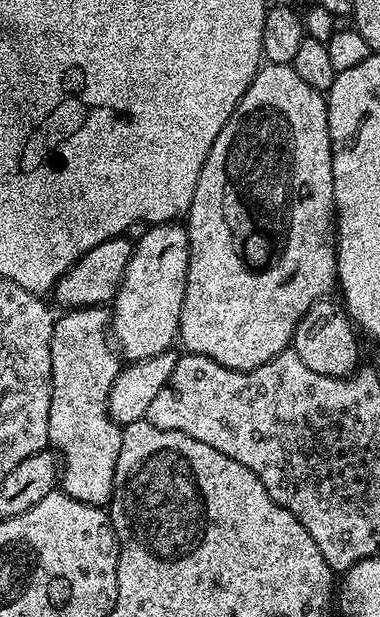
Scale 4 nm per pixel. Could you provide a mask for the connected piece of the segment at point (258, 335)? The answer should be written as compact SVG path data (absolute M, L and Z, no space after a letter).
M263 63L259 68L256 78L248 86L248 90L242 96L242 100L238 104L236 111L230 115L228 122L224 126L224 130L220 130L220 134L216 138L216 142L212 142L212 150L208 154L208 158L204 162L204 166L200 170L200 178L196 182L196 194L192 194L192 202L190 203L190 211L184 217L184 227L188 234L190 242L190 257L188 258L188 282L184 286L184 306L180 310L180 326L178 334L180 344L183 344L187 353L195 356L203 356L204 358L212 358L216 362L220 362L220 366L228 366L232 370L240 370L247 372L256 366L264 366L264 362L268 362L272 358L276 358L280 353L287 351L291 347L294 331L300 322L300 318L304 318L304 314L308 314L308 310L318 300L327 299L331 295L330 291L335 291L338 283L338 241L336 239L336 213L334 210L334 179L332 178L332 150L330 149L330 135L328 134L328 110L326 109L326 96L317 92L312 86L308 86L308 82L304 82L304 78L300 78L300 74L296 74L296 70L290 64L271 64Z

